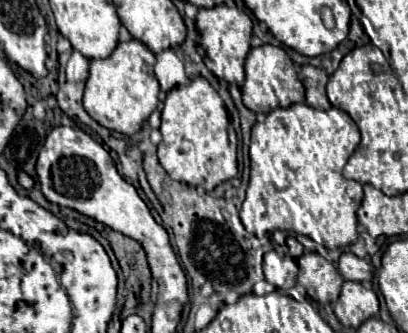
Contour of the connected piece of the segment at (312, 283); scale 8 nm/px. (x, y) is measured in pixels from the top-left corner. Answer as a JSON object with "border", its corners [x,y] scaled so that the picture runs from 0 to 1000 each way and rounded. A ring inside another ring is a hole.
{"border":[[[760,757],[740,763],[728,793],[735,799],[728,850],[748,865],[765,901],[789,913],[814,913],[828,901],[843,835],[799,775],[789,775],[779,757]]]}

